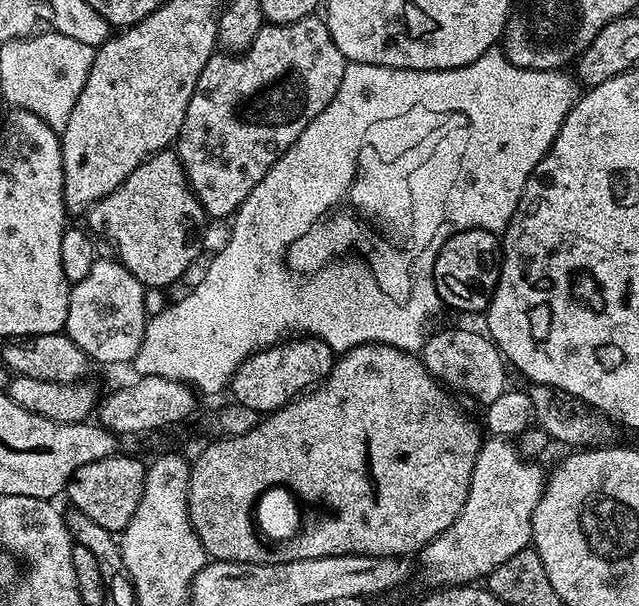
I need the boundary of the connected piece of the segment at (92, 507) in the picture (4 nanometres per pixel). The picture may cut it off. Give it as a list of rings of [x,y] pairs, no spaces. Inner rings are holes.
[[[117,453],[106,457],[102,461],[90,461],[90,465],[82,465],[82,469],[78,469],[72,474],[66,488],[66,496],[73,508],[82,513],[86,513],[86,517],[90,517],[90,521],[98,521],[98,525],[102,525],[102,529],[113,533],[119,533],[130,521],[130,517],[134,517],[134,509],[138,509],[138,501],[142,501],[142,489],[144,488],[145,464],[139,463],[136,459],[131,459],[125,453]]]

